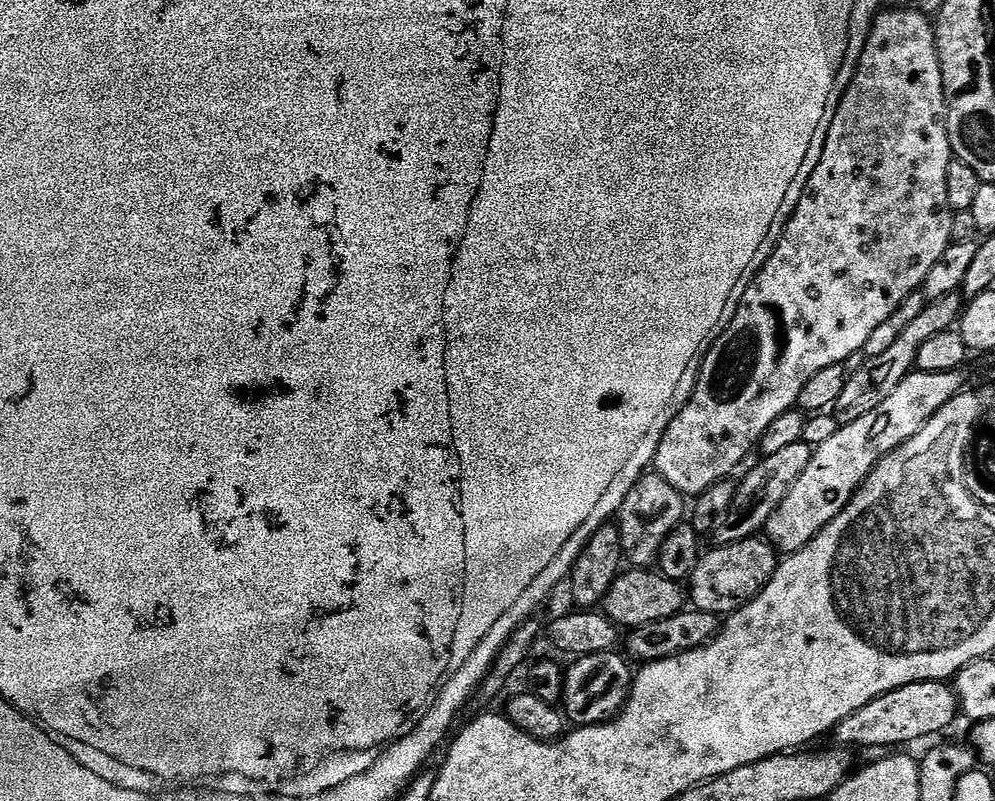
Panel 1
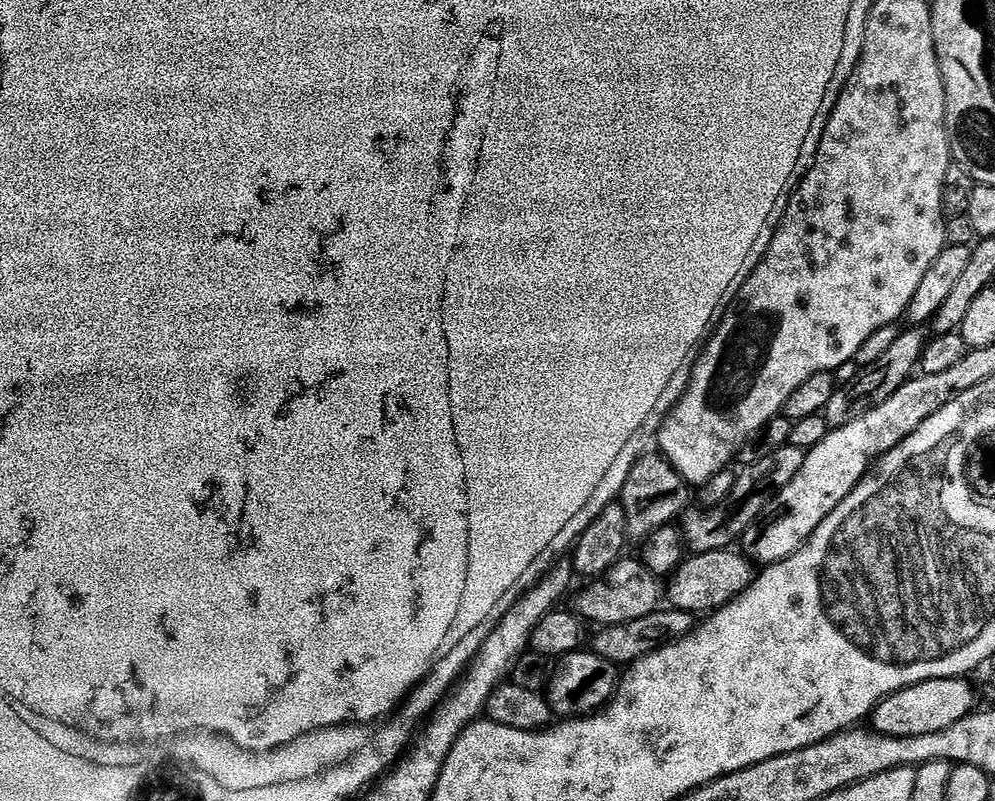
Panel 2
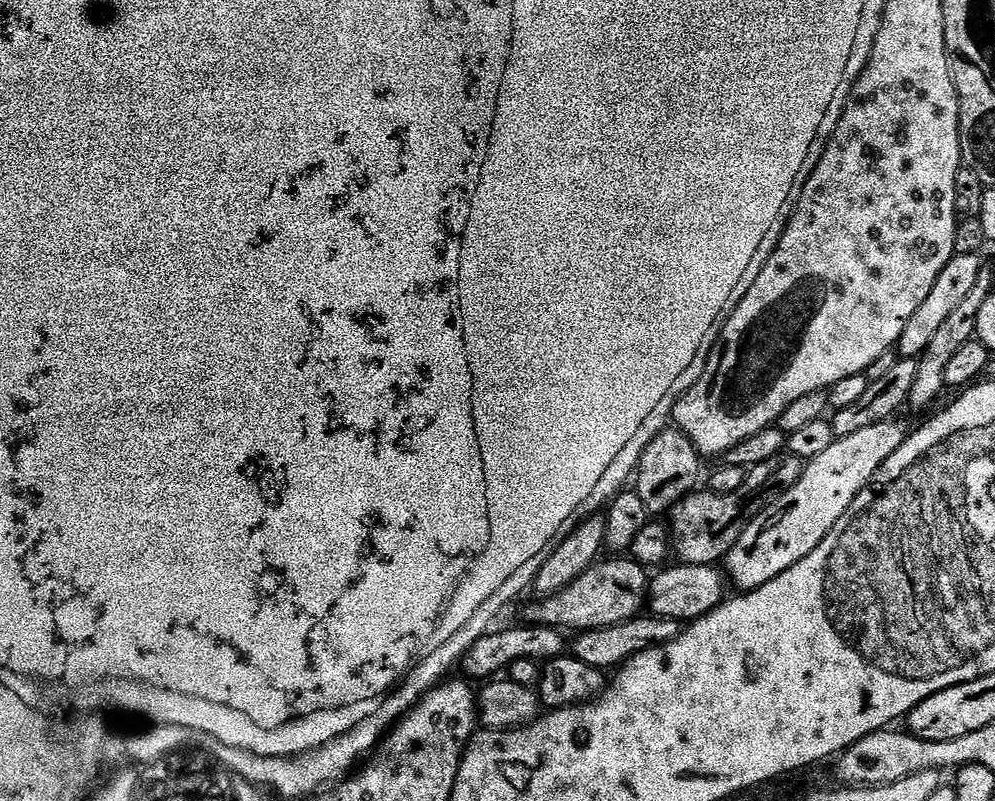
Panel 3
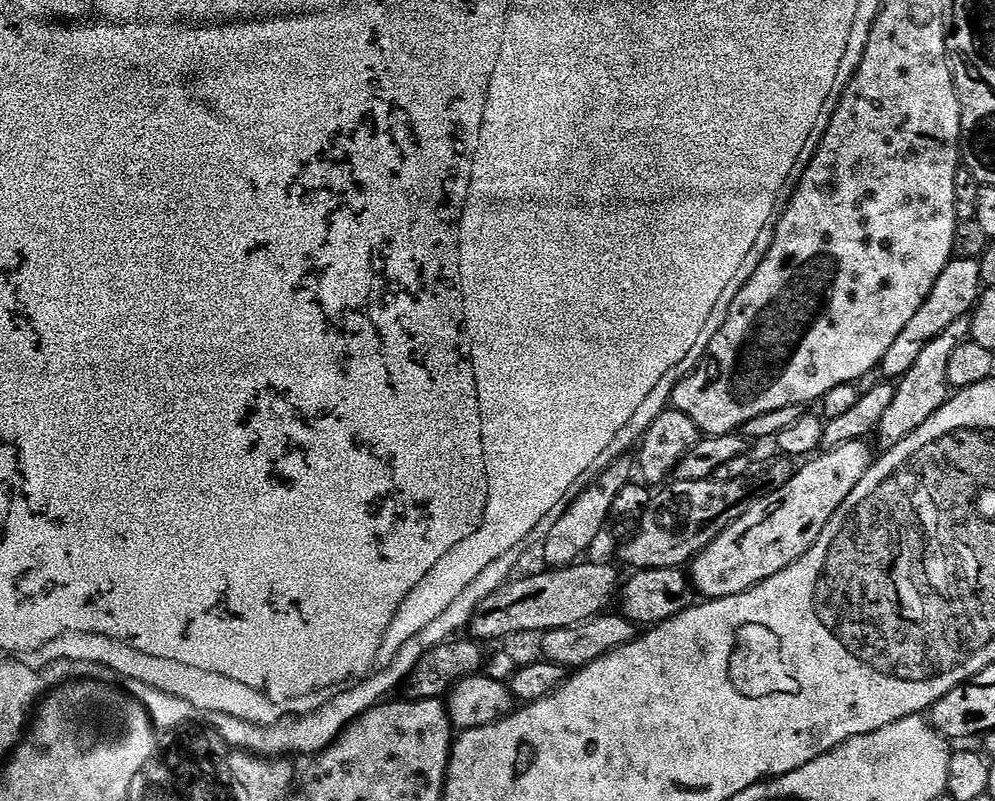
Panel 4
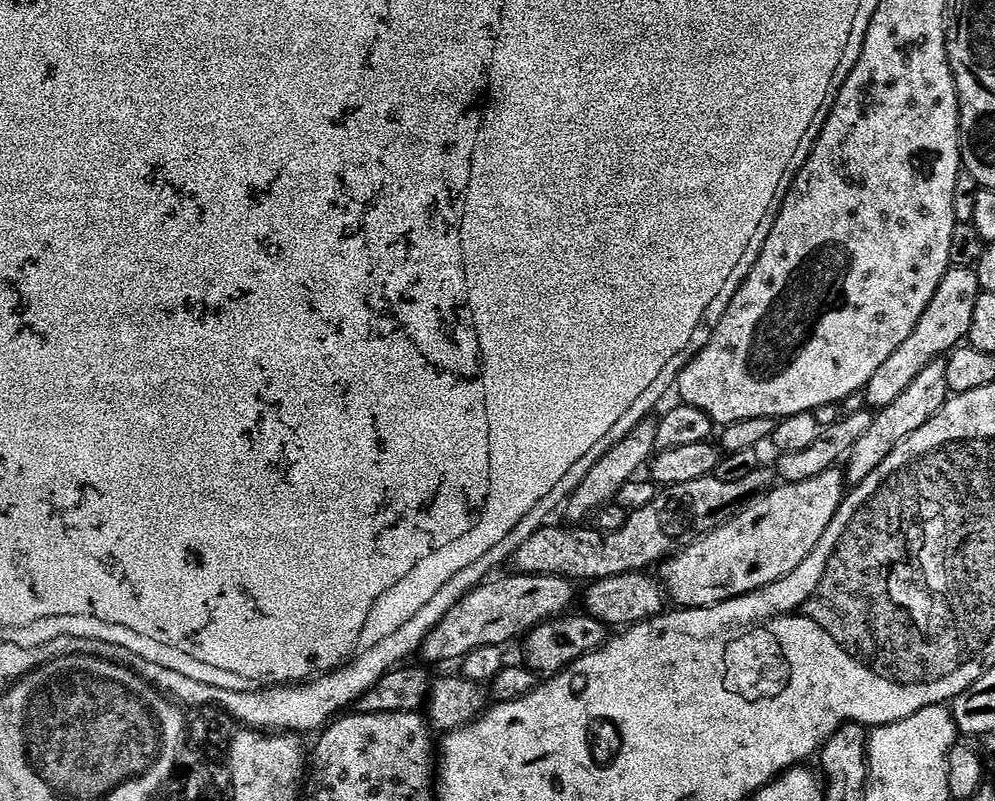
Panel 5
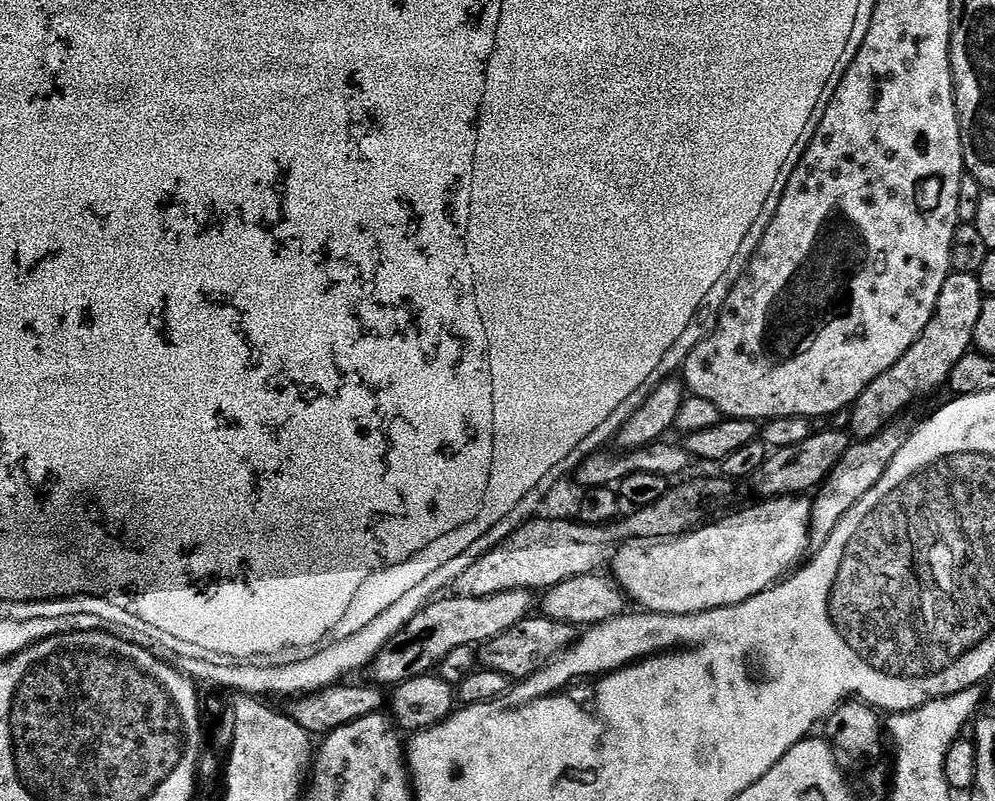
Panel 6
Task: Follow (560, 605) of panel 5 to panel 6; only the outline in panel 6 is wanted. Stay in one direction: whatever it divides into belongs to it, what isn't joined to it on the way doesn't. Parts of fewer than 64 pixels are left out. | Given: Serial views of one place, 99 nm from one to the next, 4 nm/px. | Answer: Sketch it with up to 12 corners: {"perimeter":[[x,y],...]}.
{"perimeter":[[533,593],[448,595],[373,658],[371,683],[435,673],[534,612]]}

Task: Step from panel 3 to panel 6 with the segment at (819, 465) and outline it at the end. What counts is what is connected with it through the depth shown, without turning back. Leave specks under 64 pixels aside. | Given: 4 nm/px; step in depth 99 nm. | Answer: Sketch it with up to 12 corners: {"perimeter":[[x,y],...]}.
{"perimeter":[[764,498],[685,536],[622,544],[648,614],[741,604],[810,548],[813,501]]}

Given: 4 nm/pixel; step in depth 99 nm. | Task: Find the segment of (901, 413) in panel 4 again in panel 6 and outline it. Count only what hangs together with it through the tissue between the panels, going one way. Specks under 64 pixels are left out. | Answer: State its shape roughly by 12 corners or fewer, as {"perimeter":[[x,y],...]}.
{"perimeter":[[910,428],[856,440],[815,493],[810,537],[826,543],[890,470]]}

